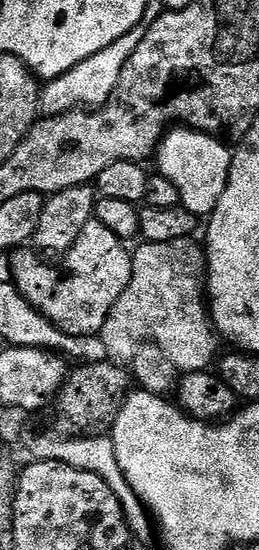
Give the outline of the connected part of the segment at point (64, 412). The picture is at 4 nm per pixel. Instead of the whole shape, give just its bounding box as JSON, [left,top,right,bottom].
[54,360,129,436]

